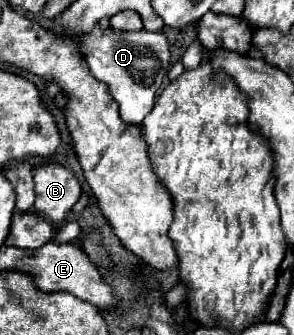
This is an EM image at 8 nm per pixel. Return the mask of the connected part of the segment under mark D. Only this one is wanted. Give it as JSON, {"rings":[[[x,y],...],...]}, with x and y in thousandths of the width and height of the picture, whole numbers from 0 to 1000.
{"rings":[[[337,75],[323,93],[296,99],[276,110],[282,152],[289,152],[289,182],[316,218],[323,236],[364,254],[378,290],[398,301],[412,355],[432,373],[466,373],[480,379],[493,343],[520,325],[527,313],[527,284],[548,266],[561,224],[575,212],[575,134],[568,110],[554,99],[507,99],[507,93],[466,93],[466,99],[432,99],[432,93],[344,93]]]}

